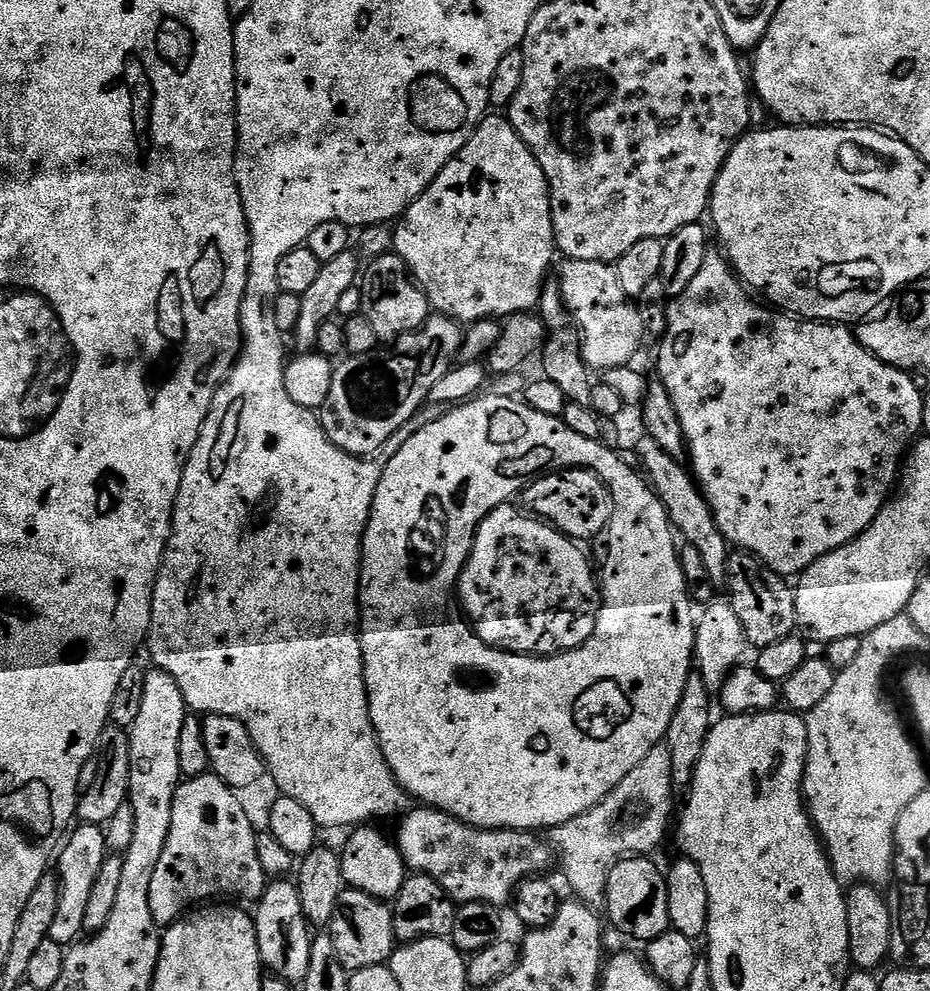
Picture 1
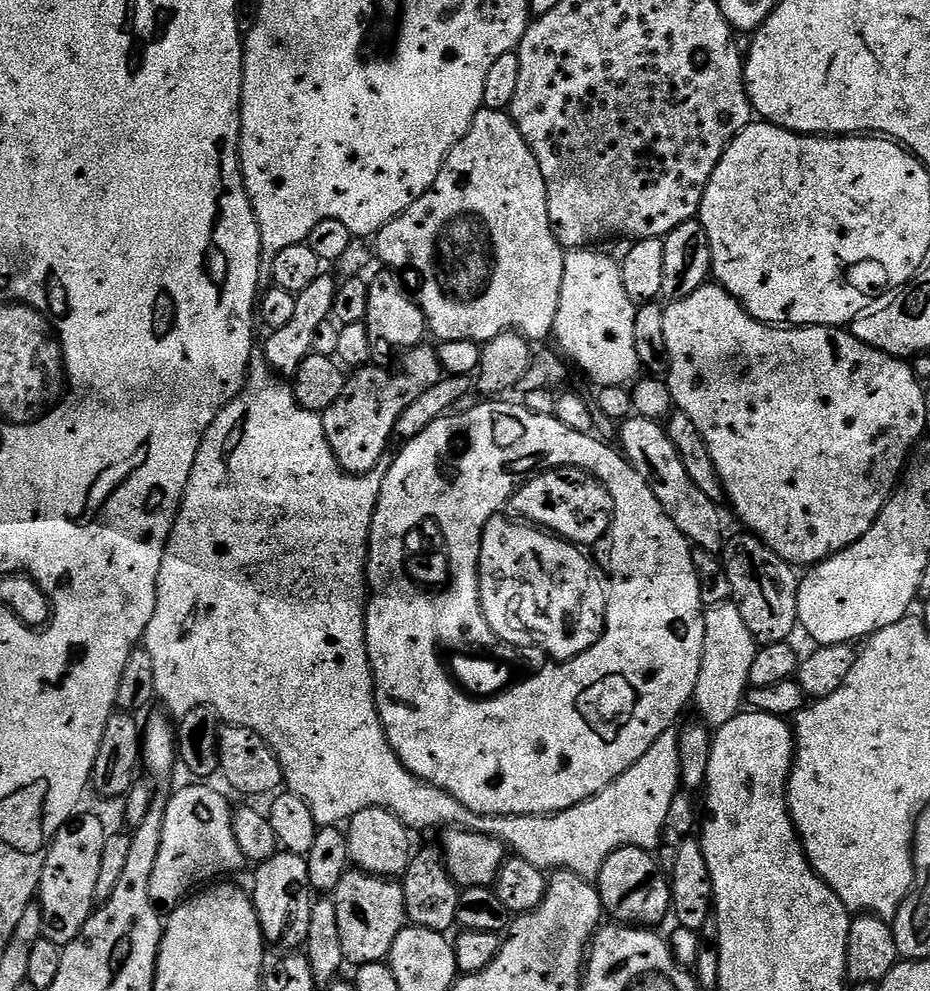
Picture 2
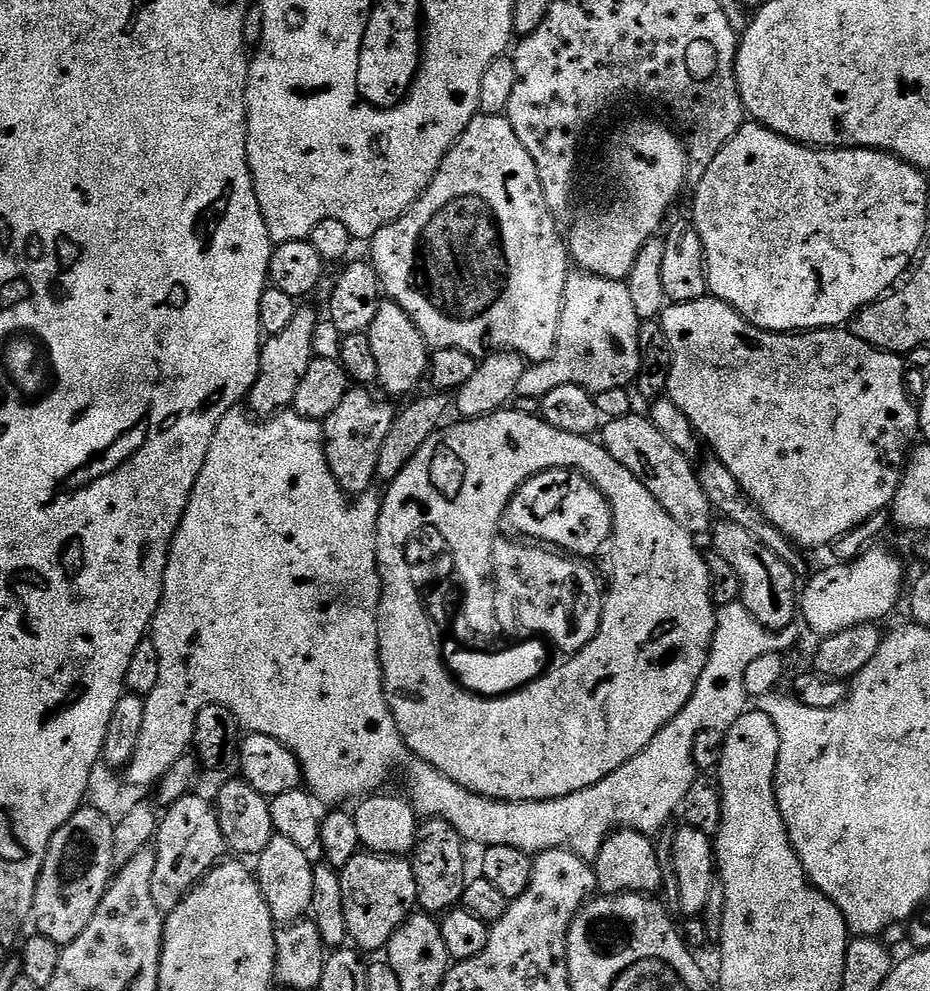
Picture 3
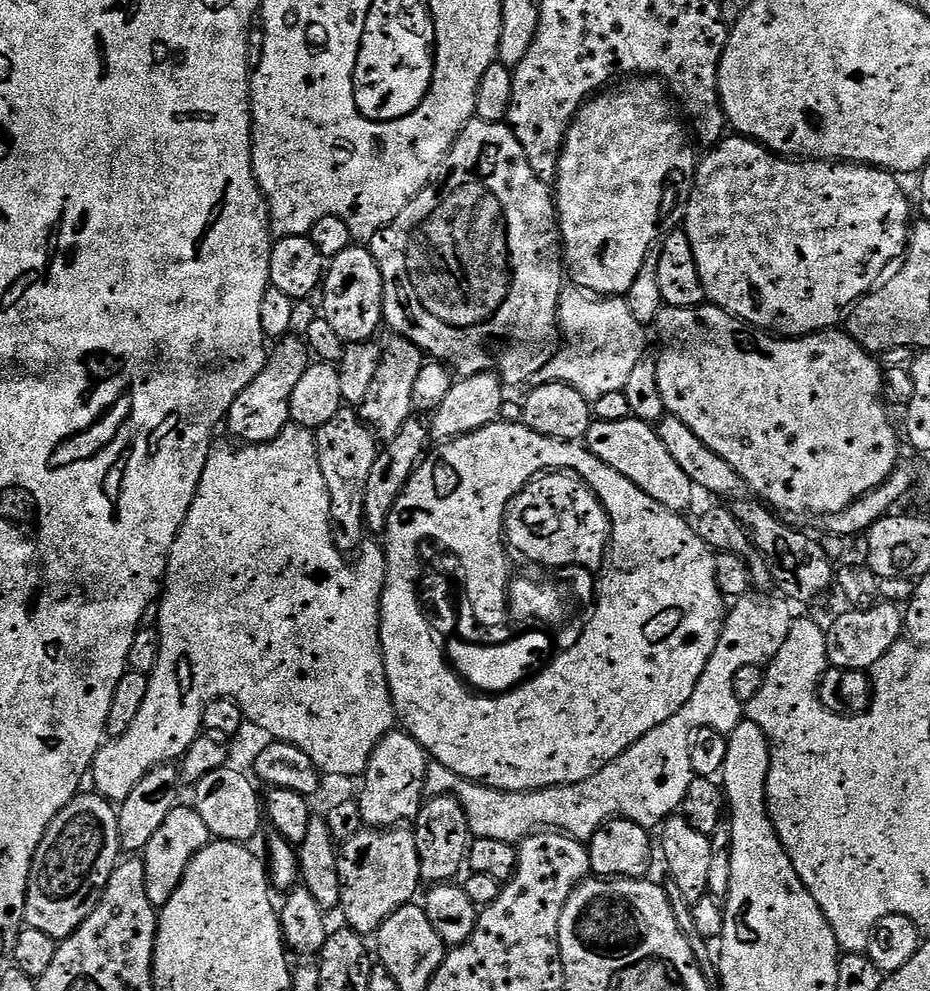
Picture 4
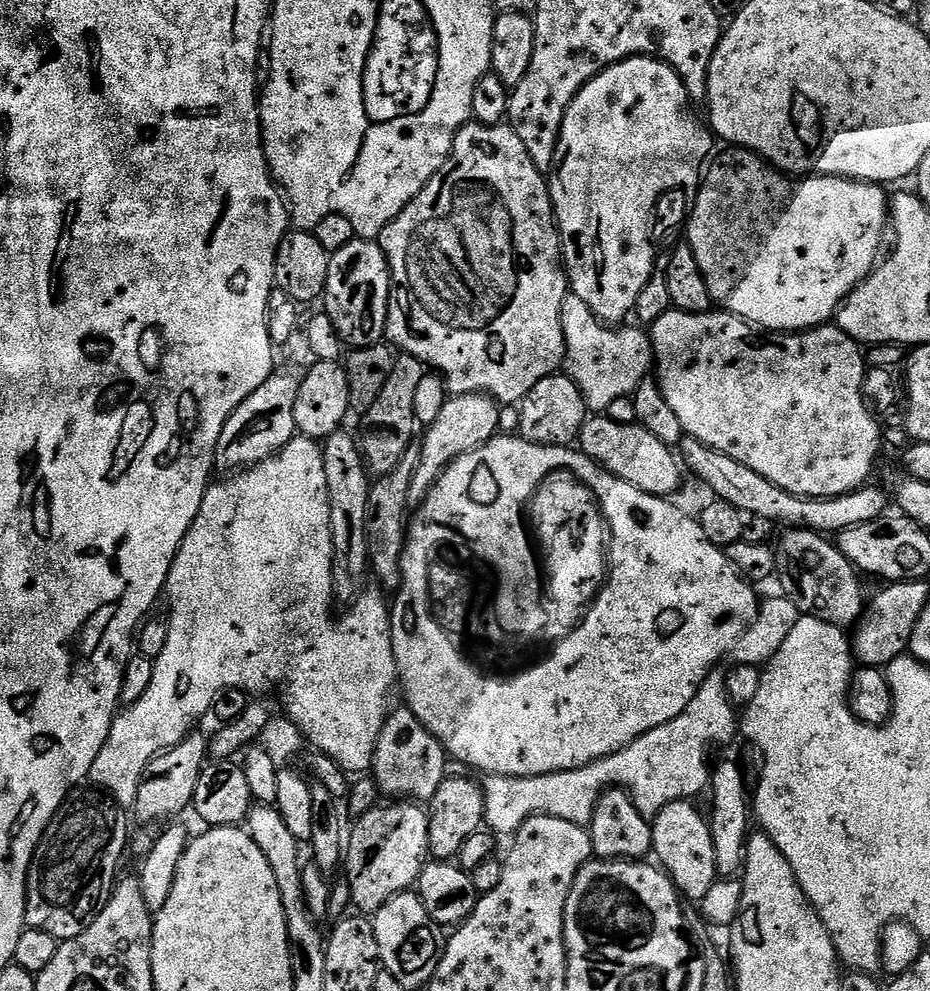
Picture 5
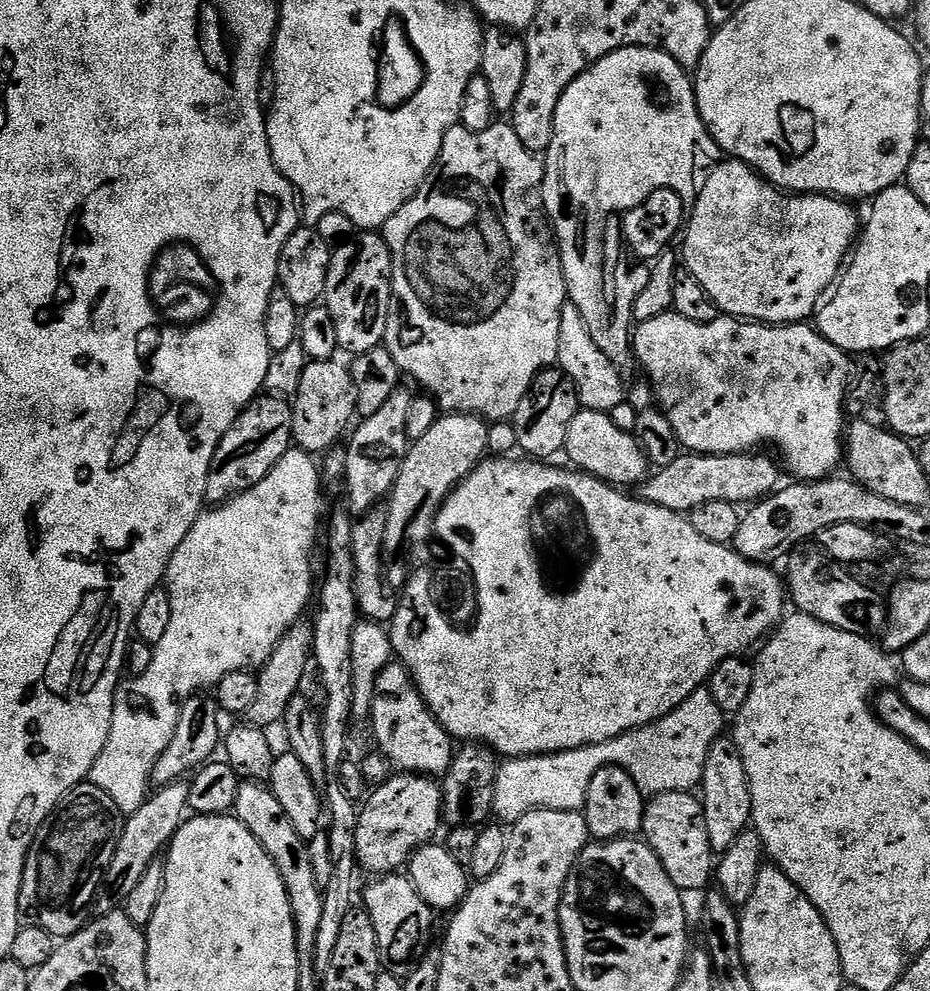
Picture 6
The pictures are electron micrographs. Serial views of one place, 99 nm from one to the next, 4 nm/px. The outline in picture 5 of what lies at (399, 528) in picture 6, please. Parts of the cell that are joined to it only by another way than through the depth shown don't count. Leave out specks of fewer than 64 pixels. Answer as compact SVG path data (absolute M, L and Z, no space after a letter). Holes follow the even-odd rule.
M470 392L461 396L449 395L438 418L434 418L434 422L427 425L425 432L428 433L424 436L424 444L419 445L420 461L408 487L409 501L423 500L429 490L436 485L437 478L452 465L453 460L482 446L497 435L499 413L497 401L490 396L485 396L483 392Z

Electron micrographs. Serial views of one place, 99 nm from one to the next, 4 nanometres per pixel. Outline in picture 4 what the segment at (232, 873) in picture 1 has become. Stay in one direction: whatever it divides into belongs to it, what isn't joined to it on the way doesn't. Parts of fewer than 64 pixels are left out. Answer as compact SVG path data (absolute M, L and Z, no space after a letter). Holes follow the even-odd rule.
M178 806L166 817L166 822L162 822L162 826L154 834L154 838L150 838L142 853L146 870L146 898L150 898L157 910L170 902L174 890L178 890L184 880L190 862L210 843L206 822L196 812L195 807L184 807Z

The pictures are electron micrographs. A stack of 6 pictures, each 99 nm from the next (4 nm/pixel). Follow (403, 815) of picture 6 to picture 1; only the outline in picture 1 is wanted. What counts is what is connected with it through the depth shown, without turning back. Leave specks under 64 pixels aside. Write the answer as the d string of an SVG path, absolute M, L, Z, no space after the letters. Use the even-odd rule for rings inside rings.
M345 887L340 893L338 906L334 906L332 921L326 928L334 942L334 951L338 953L338 962L342 962L350 974L370 966L387 965L398 947L391 907L357 888Z

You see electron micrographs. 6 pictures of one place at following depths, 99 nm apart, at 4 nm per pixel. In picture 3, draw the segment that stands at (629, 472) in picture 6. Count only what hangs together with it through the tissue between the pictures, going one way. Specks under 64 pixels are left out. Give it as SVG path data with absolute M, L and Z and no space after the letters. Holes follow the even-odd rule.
M633 414L623 416L617 420L607 421L602 428L602 443L604 449L610 453L650 494L654 494L656 501L688 532L707 533L714 523L714 513L706 494L702 494L700 480L696 477L696 468L689 457L683 456L658 430L654 430L651 419L647 415Z

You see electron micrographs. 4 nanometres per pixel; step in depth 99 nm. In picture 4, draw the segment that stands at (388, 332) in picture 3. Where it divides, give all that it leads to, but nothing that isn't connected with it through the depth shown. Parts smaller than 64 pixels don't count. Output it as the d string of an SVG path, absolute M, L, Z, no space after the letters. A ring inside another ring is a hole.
M392 334L389 337L388 341L383 341L382 359L378 374L370 385L370 394L366 394L364 401L358 405L360 419L384 442L392 440L414 414L414 382L426 363L425 353L420 351L417 344L410 342L405 336Z

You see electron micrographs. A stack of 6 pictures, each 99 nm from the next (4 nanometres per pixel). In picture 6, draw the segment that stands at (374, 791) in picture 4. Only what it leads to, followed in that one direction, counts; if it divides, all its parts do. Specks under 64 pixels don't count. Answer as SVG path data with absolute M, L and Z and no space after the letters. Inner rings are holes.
M390 662L378 674L374 694L372 695L372 732L376 735L375 747L383 756L392 763L397 773L414 772L421 776L443 778L450 770L454 755L454 738L445 728L436 721L434 714L426 706L420 691L416 689L416 683L412 681L412 675L405 670L404 665L399 662Z

